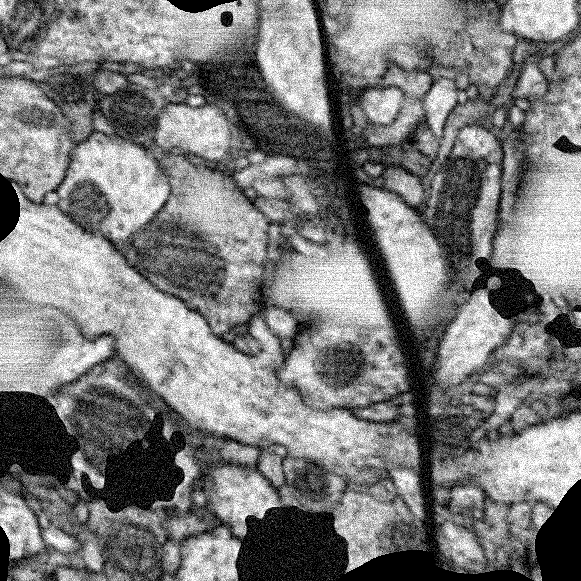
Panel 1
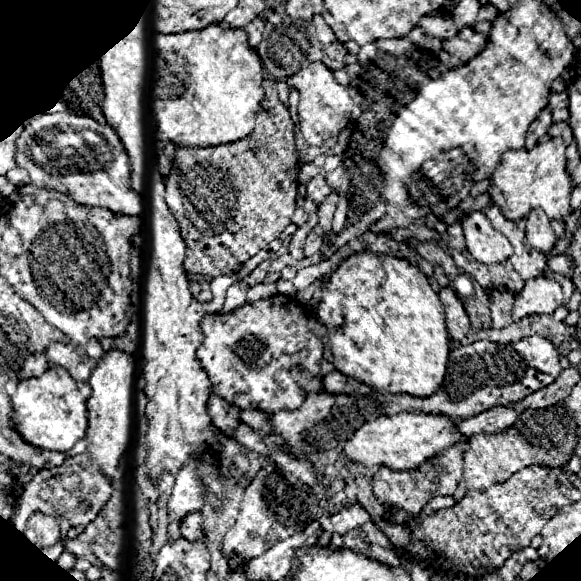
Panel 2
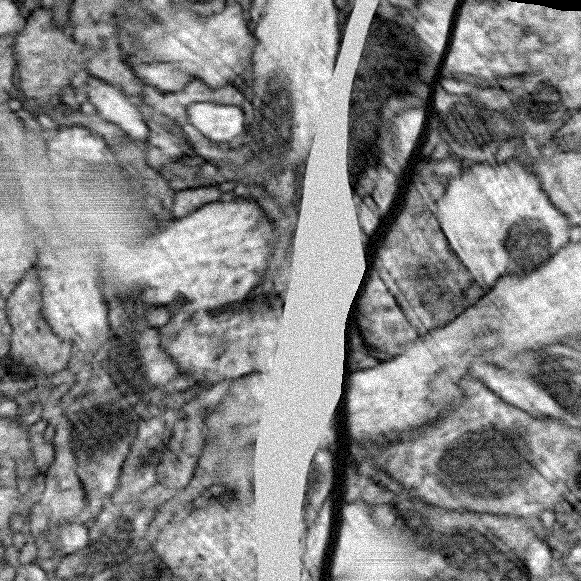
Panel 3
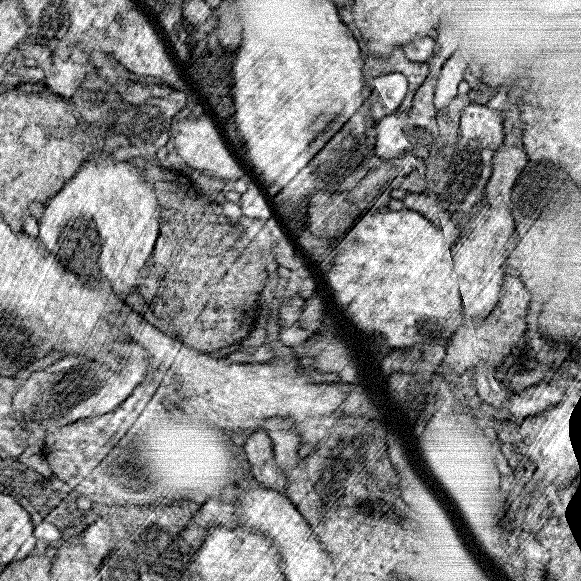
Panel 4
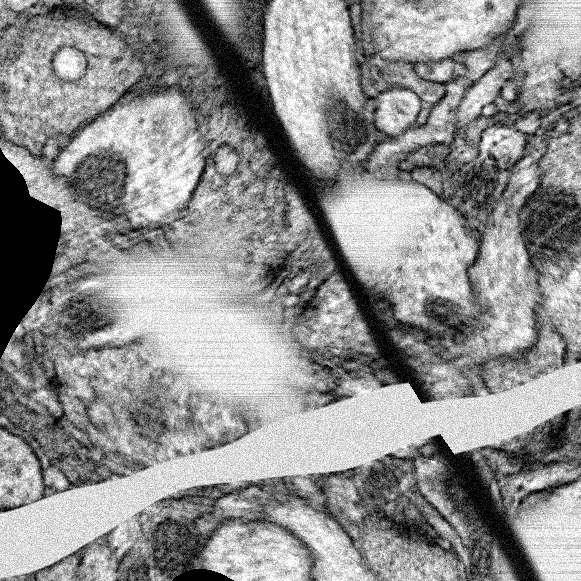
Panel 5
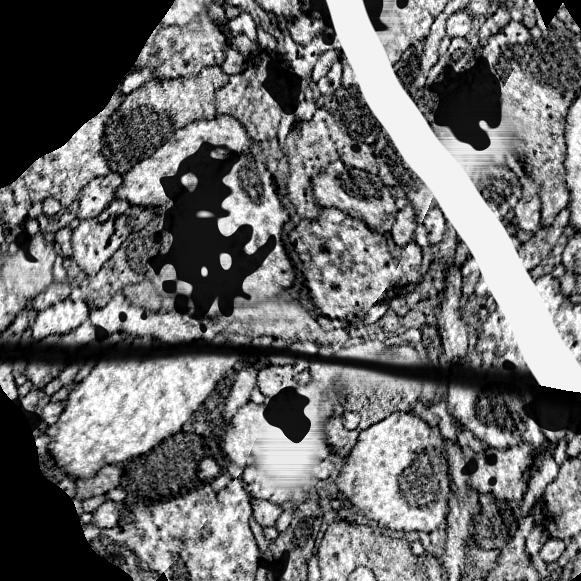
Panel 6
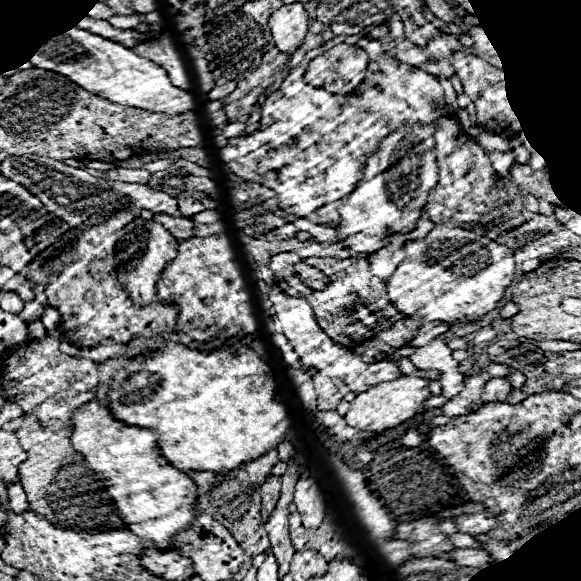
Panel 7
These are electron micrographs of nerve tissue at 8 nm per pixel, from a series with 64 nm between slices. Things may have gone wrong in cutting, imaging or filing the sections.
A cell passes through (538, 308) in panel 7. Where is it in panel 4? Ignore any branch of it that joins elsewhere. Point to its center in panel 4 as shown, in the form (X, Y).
(0, 175)

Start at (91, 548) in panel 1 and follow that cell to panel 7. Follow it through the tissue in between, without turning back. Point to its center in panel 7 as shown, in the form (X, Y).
(289, 22)

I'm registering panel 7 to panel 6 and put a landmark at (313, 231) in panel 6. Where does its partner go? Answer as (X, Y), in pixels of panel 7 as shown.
(185, 314)

